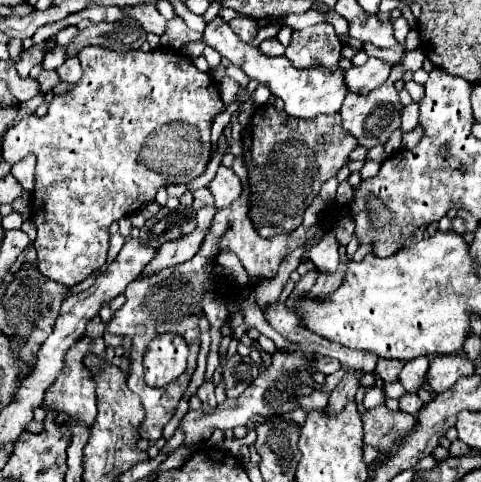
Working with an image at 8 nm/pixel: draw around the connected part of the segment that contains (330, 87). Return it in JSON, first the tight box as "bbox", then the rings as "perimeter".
{"bbox":[200,16,346,118],"perimeter":[[[218,16],[206,26],[200,42],[204,42],[206,46],[218,50],[222,56],[226,56],[250,80],[256,80],[256,82],[268,86],[270,92],[272,92],[272,96],[284,100],[284,110],[290,116],[312,118],[312,116],[318,116],[318,114],[336,114],[336,112],[340,112],[342,100],[346,96],[344,72],[342,70],[324,72],[324,68],[310,68],[308,72],[300,72],[298,68],[292,68],[292,64],[288,64],[286,56],[268,58],[262,52],[254,50],[252,46],[244,44],[242,40],[236,40],[236,34]]]}

